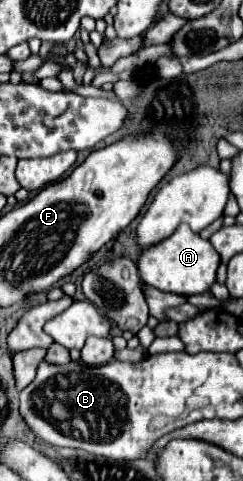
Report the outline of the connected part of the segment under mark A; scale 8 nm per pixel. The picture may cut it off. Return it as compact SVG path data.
M179 225L171 237L163 239L153 247L143 249L137 261L137 267L147 285L153 285L161 291L169 291L177 295L201 295L201 293L207 293L211 285L217 281L219 263L221 263L221 257L207 239L191 231L187 225Z

